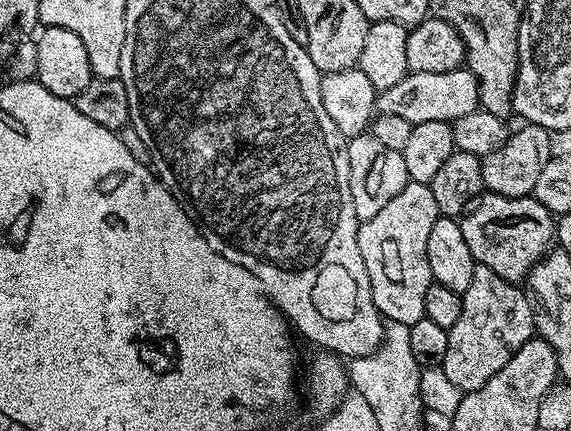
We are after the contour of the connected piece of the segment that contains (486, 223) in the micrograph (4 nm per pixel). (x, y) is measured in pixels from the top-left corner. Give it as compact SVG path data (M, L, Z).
M485 192L460 217L459 223L474 261L487 266L487 270L495 270L499 278L516 285L528 277L550 247L548 244L552 245L555 240L555 216L533 194L507 198Z

